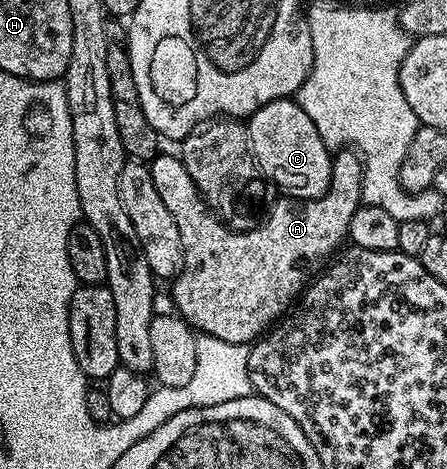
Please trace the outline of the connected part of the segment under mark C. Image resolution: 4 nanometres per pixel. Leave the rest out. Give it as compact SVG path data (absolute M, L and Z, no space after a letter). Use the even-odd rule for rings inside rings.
M282 98L265 104L250 115L246 126L255 164L264 177L272 179L298 201L314 200L327 193L331 183L332 153L297 100Z

